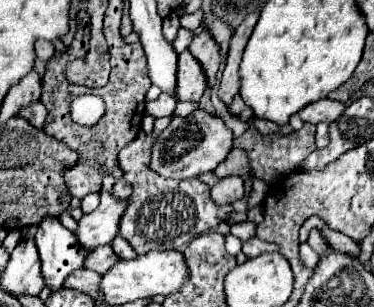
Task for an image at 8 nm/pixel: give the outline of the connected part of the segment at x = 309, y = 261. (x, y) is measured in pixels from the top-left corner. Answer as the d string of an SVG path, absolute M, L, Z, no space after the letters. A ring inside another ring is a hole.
M302 242L302 244L300 244L298 252L300 252L300 262L302 262L304 266L308 266L308 268L314 268L314 266L316 266L318 256L316 256L316 254L310 250L310 246L308 246L306 242Z

